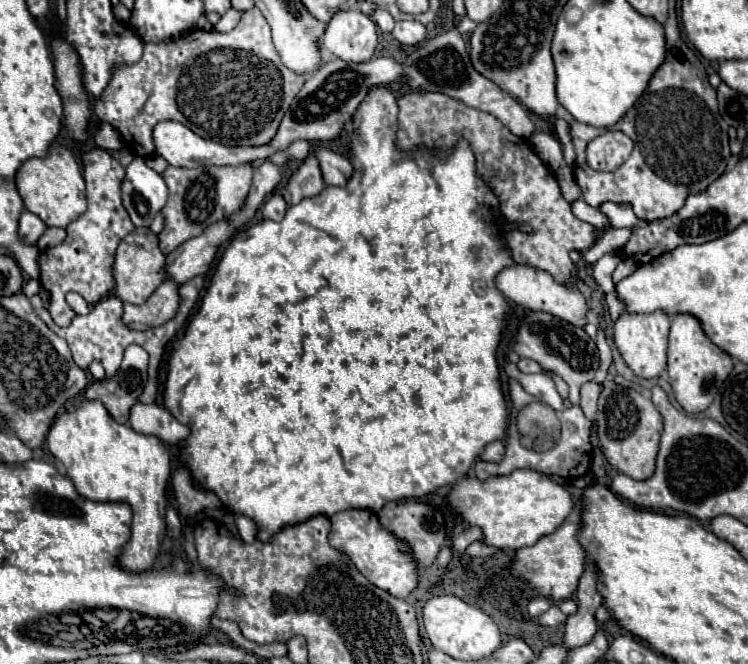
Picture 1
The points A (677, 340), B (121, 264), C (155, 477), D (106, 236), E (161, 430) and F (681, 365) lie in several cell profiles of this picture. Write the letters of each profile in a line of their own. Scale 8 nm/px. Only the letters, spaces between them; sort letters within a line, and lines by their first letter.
A F
B
C
D
E

